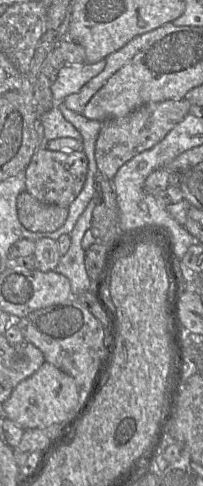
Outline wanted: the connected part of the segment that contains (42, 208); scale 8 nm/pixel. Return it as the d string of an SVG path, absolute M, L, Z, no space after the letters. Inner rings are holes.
M26 190L17 196L16 205L19 221L31 232L54 232L69 214L68 207L42 203Z

